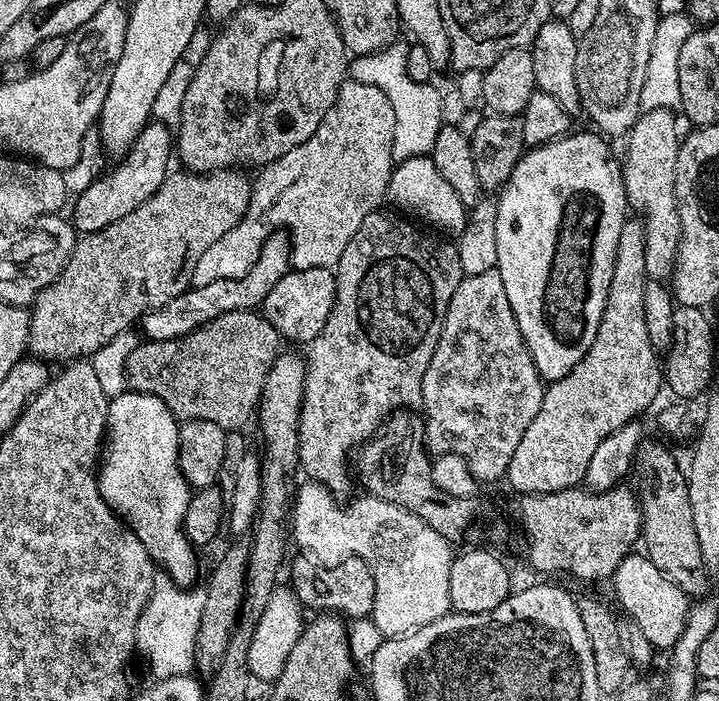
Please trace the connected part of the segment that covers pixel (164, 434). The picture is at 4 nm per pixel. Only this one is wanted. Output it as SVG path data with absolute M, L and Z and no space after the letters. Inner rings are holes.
M126 390L109 399L106 439L102 445L98 479L102 498L131 528L138 542L146 546L152 563L159 566L174 583L181 586L195 585L198 552L183 530L187 504L194 492L180 473L180 424L176 415L166 406L166 402L162 402L162 398L154 398L154 394Z

